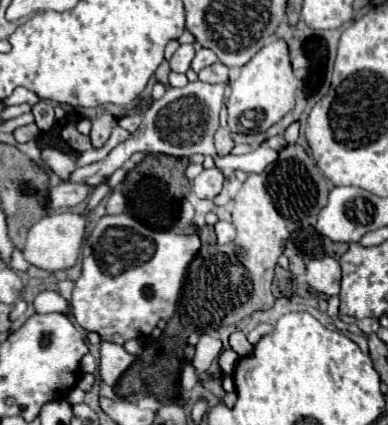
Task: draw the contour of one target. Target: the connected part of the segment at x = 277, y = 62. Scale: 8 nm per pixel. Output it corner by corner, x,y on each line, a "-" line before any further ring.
274,40
266,44
262,50
254,54
254,58
240,68
238,80
232,84
232,92
228,98
228,126
232,132
254,134
264,132
272,124
276,124
284,114
294,108
294,90
298,86
298,78
290,66
288,44
284,40

